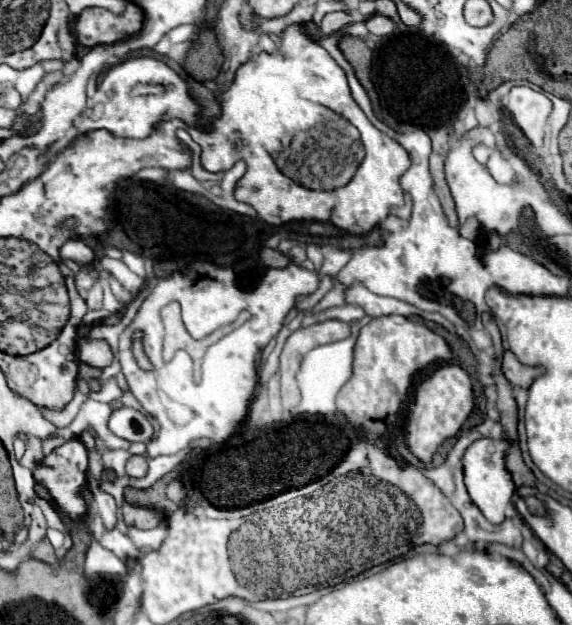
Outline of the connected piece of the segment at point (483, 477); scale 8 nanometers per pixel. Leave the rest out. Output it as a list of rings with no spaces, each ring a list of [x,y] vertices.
[[[479,438],[465,450],[465,456],[463,456],[463,474],[465,474],[467,492],[473,504],[477,504],[477,508],[481,510],[481,514],[493,524],[499,524],[505,520],[505,508],[511,504],[511,496],[515,492],[515,484],[505,468],[507,448],[509,448],[507,440],[495,442],[491,438]]]

